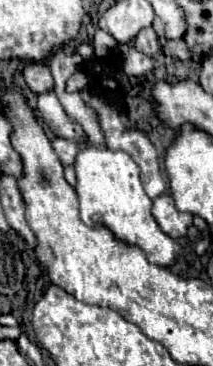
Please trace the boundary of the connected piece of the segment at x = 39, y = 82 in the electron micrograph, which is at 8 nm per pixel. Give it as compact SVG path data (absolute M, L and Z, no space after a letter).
M33 62L23 70L25 82L31 88L31 92L35 94L43 94L47 90L53 90L53 76L47 64L43 62Z

